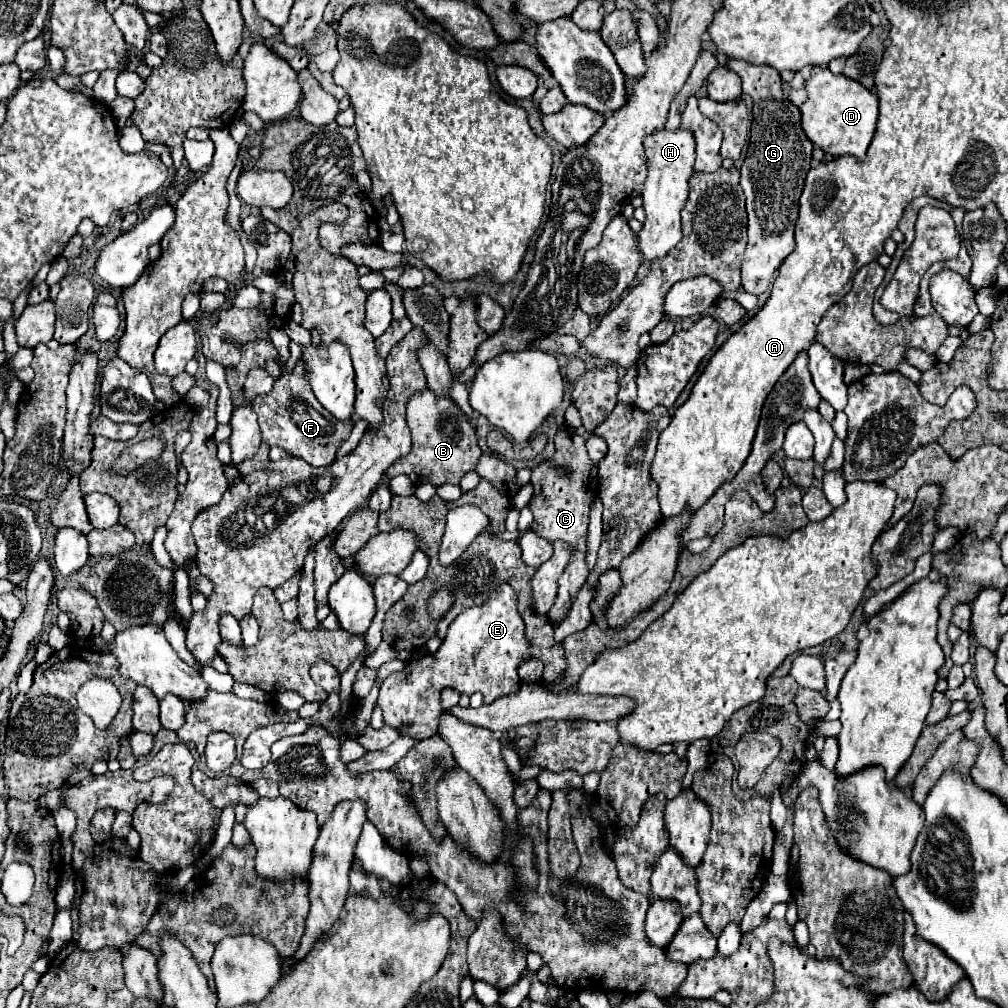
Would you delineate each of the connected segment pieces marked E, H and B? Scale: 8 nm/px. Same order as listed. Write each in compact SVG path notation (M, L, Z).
M502 584L502 588L498 588L498 594L494 594L486 604L468 608L448 626L448 634L446 634L442 646L438 648L438 652L428 654L418 662L408 662L408 666L402 672L388 676L384 680L384 684L380 688L380 696L378 696L378 704L384 712L384 722L392 724L396 728L402 726L406 736L418 736L422 740L422 738L430 738L438 732L438 724L440 724L440 716L442 716L442 704L440 704L442 688L452 686L460 692L466 692L468 696L472 696L474 692L482 692L484 704L490 704L500 696L518 692L518 686L520 686L518 666L530 658L530 650L528 650L526 638L524 638L524 622L516 610L516 604L518 604L516 592L510 586Z
M676 130L676 132L656 132L646 140L646 154L648 154L648 178L646 188L642 190L644 210L646 210L646 222L640 238L640 252L642 262L644 260L656 260L664 258L670 248L674 248L682 240L682 228L680 228L680 212L688 200L688 178L692 176L696 152L694 152L694 136L688 130Z
M430 390L414 394L406 408L408 424L412 428L412 450L408 456L398 458L386 478L394 478L398 474L406 474L414 480L414 484L430 482L434 486L442 486L446 482L458 484L462 476L470 470L476 470L482 450L478 446L476 432L468 424L462 410L452 400L438 400Z

